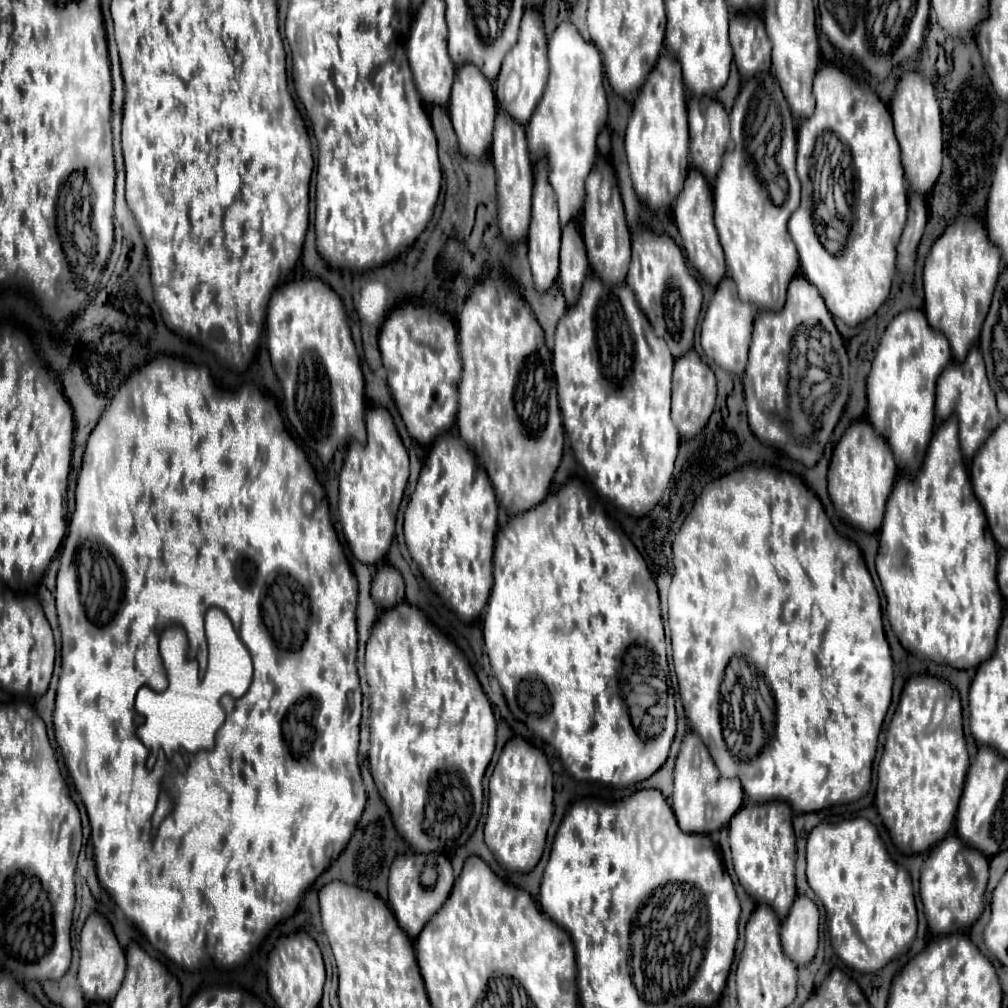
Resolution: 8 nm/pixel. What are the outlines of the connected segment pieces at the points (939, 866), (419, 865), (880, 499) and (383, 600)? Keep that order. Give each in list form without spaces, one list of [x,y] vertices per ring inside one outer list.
[[[948,835],[930,849],[920,877],[920,895],[934,935],[948,935],[970,929],[984,911],[984,891],[988,883],[988,857],[964,843],[958,835]]]
[[[402,853],[394,859],[390,867],[390,881],[388,881],[388,899],[392,911],[400,923],[400,927],[416,939],[428,919],[442,907],[448,899],[450,889],[454,885],[452,865],[446,855],[442,853]]]
[[[866,417],[852,421],[852,425],[844,431],[832,453],[828,471],[828,493],[840,517],[866,533],[878,531],[882,525],[886,499],[896,479],[896,471],[898,467],[894,461],[894,453],[890,451],[886,439],[878,435],[874,425]]]
[[[384,563],[376,569],[372,579],[372,597],[382,609],[394,607],[404,599],[404,579],[394,565]]]

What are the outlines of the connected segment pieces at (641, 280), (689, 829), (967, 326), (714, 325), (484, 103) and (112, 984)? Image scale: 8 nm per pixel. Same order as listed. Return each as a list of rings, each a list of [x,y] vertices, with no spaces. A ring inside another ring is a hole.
[[[634,229],[632,233],[632,261],[626,277],[634,291],[640,309],[648,315],[654,331],[662,337],[674,357],[684,355],[694,343],[694,329],[702,307],[702,289],[692,277],[684,253],[668,233],[654,233],[650,229]]]
[[[688,731],[680,743],[680,751],[676,757],[674,767],[674,793],[672,793],[672,809],[678,819],[678,825],[686,833],[712,833],[728,825],[732,815],[742,807],[744,791],[738,779],[724,779],[720,771],[714,767],[714,761],[710,759],[710,753],[706,751],[706,745],[702,739]],[[710,805],[710,813],[708,813]],[[710,817],[710,823],[708,823]]]
[[[956,215],[954,223],[950,223],[946,227],[946,231],[936,239],[936,243],[932,245],[932,249],[926,257],[926,263],[924,263],[924,293],[926,293],[924,295],[924,313],[928,317],[928,323],[948,337],[954,359],[958,359],[958,361],[962,361],[966,357],[968,349],[978,343],[982,323],[990,309],[994,285],[1000,275],[1000,263],[1002,263],[1000,249],[990,241],[984,223],[980,223],[978,217],[962,217],[962,215]]]
[[[726,275],[714,291],[714,297],[708,305],[708,311],[702,321],[702,331],[700,331],[700,343],[702,343],[704,353],[710,359],[714,359],[724,371],[742,373],[746,369],[746,357],[748,357],[754,315],[756,315],[754,307],[750,303],[742,303],[738,299],[738,291],[734,287],[734,281]]]
[[[462,63],[462,67],[456,67],[456,79],[452,87],[452,97],[448,103],[448,113],[454,125],[454,131],[458,135],[460,151],[470,157],[480,157],[488,151],[488,145],[492,141],[492,127],[494,127],[494,115],[496,115],[496,95],[492,83],[478,71],[478,67],[470,63]]]
[[[98,911],[90,913],[82,933],[80,933],[80,969],[78,969],[78,981],[80,981],[80,989],[84,993],[84,997],[88,1001],[104,1001],[110,1003],[112,997],[116,995],[122,979],[124,979],[124,971],[126,971],[126,959],[124,959],[124,951],[112,931],[110,921],[100,915]]]

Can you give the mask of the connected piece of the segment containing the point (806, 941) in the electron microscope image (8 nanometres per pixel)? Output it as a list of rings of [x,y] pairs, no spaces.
[[[796,895],[790,915],[782,921],[782,947],[794,963],[808,963],[818,949],[818,907],[806,895]]]

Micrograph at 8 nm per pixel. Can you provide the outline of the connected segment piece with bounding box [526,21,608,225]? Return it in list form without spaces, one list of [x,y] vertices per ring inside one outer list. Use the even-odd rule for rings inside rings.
[[[560,23],[548,39],[550,77],[544,97],[538,103],[530,123],[526,125],[528,147],[532,159],[546,157],[550,169],[550,183],[558,197],[560,223],[566,225],[576,219],[584,203],[584,181],[594,167],[596,135],[606,123],[608,101],[604,93],[604,67],[598,49],[586,43],[572,23]]]

